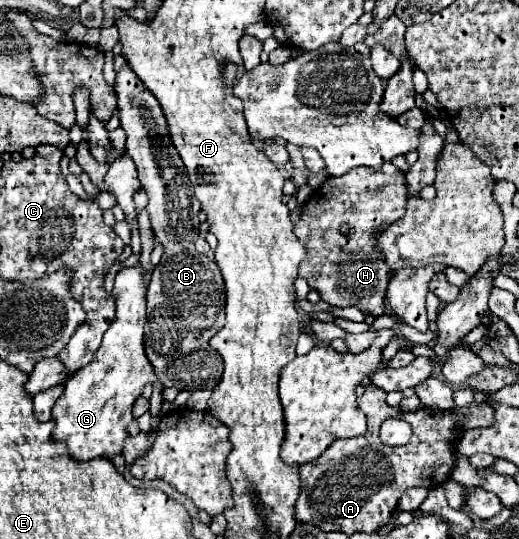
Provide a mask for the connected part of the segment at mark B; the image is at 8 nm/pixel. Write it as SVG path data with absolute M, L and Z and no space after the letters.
M124 64L116 72L116 96L118 96L118 116L122 122L122 128L128 134L126 140L126 152L132 156L136 168L138 168L138 178L142 182L142 188L148 194L148 212L150 212L150 222L154 236L162 242L164 246L164 256L162 262L154 268L152 280L148 284L148 316L146 316L146 326L144 326L144 350L154 366L154 372L158 380L162 382L164 388L178 388L178 390L212 390L220 378L222 378L222 358L220 354L210 348L208 340L220 330L224 324L224 302L226 302L226 290L224 290L224 280L214 262L210 262L204 254L200 254L194 248L194 240L198 238L200 230L200 202L192 194L192 184L188 182L188 172L184 170L184 164L180 162L180 156L176 154L176 148L172 146L166 118L162 114L162 108L158 100L152 96L152 92L132 74L132 68Z

